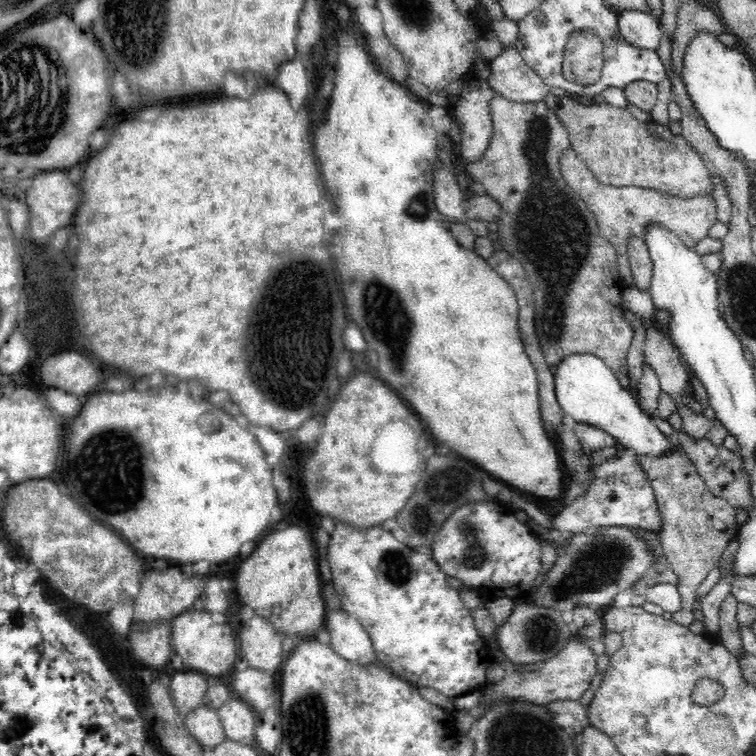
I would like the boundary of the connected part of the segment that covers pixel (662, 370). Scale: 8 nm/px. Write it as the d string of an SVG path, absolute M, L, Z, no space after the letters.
M650 326L648 332L646 332L644 356L646 356L646 364L650 364L650 366L656 370L656 374L658 374L658 378L660 378L660 386L662 386L662 390L664 390L666 394L670 394L670 396L674 398L674 402L678 404L678 412L680 412L680 418L682 418L682 432L684 432L686 436L694 438L694 440L702 440L702 438L706 438L708 432L710 432L710 428L712 428L714 424L712 424L704 414L696 414L694 410L690 410L690 408L684 406L682 394L684 394L684 392L688 390L688 386L690 386L692 370L684 364L680 352L678 352L676 346L672 344L672 340L670 340L668 336L664 336L662 332L658 332L654 326Z

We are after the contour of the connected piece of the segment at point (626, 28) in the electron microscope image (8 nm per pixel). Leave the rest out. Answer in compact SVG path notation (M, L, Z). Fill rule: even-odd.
M622 12L618 14L618 28L626 42L646 50L658 50L660 38L664 36L660 30L660 22L648 12Z

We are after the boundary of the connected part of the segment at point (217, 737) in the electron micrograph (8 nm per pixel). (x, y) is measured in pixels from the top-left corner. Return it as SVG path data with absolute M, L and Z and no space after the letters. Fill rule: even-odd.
M204 704L198 706L196 710L188 712L184 724L190 730L190 734L202 744L202 748L210 746L214 750L220 742L226 740L226 734L224 734L224 728L220 724L218 712L204 706Z

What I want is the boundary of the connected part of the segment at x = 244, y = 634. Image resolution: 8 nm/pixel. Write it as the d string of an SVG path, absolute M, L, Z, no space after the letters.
M254 614L250 622L242 626L238 642L240 660L246 660L246 666L254 670L274 672L276 668L280 668L280 664L284 664L280 632L276 632L274 626L258 614Z

